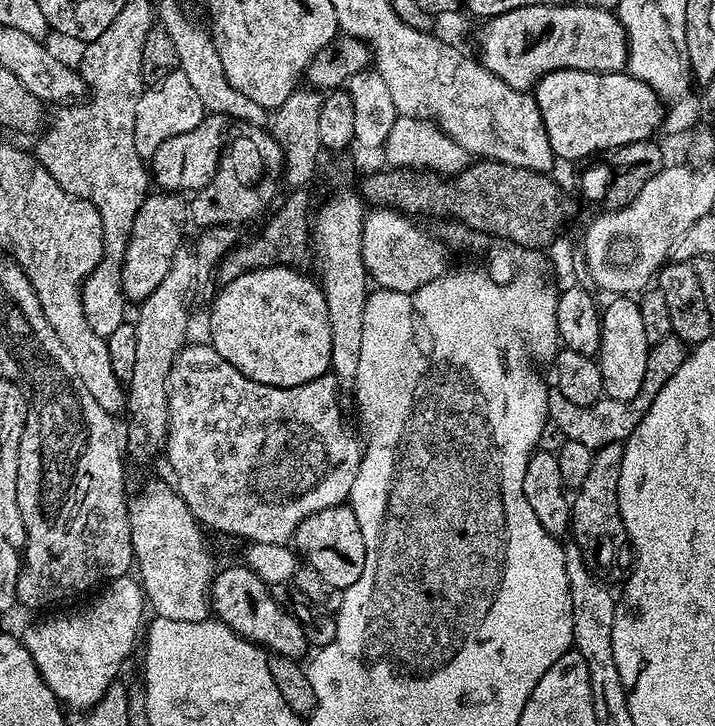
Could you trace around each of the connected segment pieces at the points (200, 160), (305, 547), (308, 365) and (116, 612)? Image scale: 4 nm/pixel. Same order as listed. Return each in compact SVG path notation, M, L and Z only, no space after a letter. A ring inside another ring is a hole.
M208 114L194 129L167 138L150 159L150 176L155 187L165 193L177 194L195 194L203 190L218 170L220 152L229 131L230 124L225 117Z
M347 503L318 510L318 514L310 514L310 518L298 526L294 548L307 567L318 570L322 582L330 582L330 586L341 590L358 582L362 566L366 562L366 542L362 542L358 518L354 518L354 510Z
M295 267L259 268L223 285L212 304L212 317L208 320L212 349L222 354L230 366L246 374L246 378L275 388L302 386L306 382L314 382L314 378L329 375L332 363L326 298L319 283L309 276L303 276Z
M135 575L120 576L110 581L99 594L93 595L89 604L76 608L73 612L64 612L61 616L48 616L37 624L32 624L22 633L22 639L30 658L34 658L34 666L38 666L38 674L50 686L61 705L72 710L93 708L106 694L106 690L117 679L120 667L128 660L132 647L136 644L136 635L141 635L140 619L146 613L144 588Z

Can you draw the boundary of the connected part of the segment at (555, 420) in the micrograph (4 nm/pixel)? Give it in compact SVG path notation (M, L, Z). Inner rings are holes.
M675 334L662 338L662 342L651 345L646 358L646 378L642 378L642 390L638 390L637 396L630 398L630 402L618 402L602 398L590 406L574 406L574 402L569 402L567 398L562 398L562 394L552 390L548 393L548 418L551 427L556 427L561 432L564 440L582 442L582 446L593 450L611 444L623 444L634 434L634 426L642 422L646 410L650 410L650 402L674 378L674 370L682 366L682 362L690 351L689 345L678 339Z

